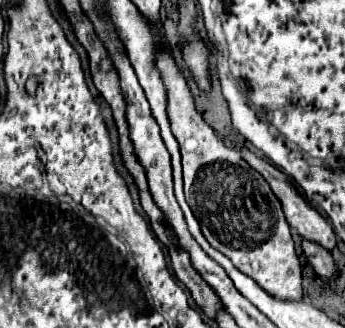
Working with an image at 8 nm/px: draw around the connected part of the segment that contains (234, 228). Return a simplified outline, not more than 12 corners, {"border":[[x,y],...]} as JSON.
{"border":[[150,20],[206,240],[280,300],[302,268],[280,200],[194,106]]}

